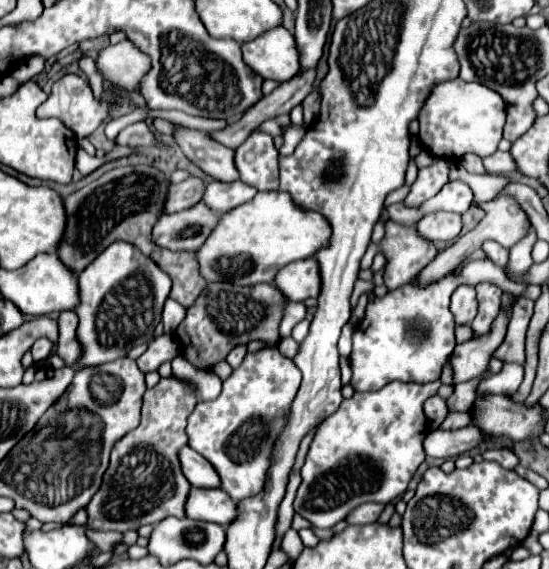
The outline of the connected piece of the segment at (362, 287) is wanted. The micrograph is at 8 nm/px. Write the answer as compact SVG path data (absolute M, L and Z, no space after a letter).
M357 280L355 282L355 290L353 290L353 296L350 298L350 303L355 306L358 303L361 294L371 294L375 288L373 282L367 282L367 280Z

